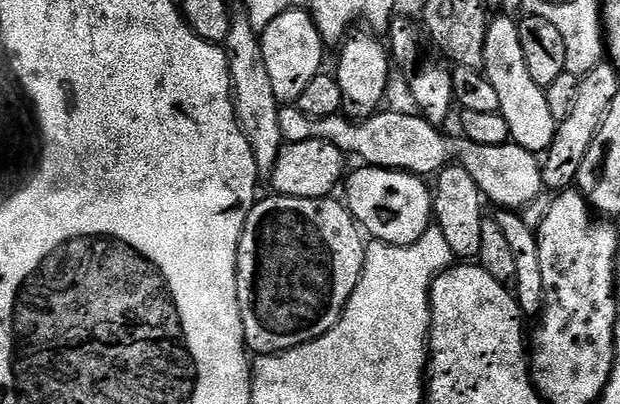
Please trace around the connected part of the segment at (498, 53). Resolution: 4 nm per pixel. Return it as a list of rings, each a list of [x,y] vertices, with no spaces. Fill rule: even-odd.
[[[495,17],[491,21],[484,44],[484,73],[492,88],[496,88],[496,96],[500,96],[500,112],[504,120],[508,120],[512,142],[537,156],[549,150],[556,123],[552,112],[548,112],[545,89],[532,80],[528,64],[524,64],[524,51],[520,49],[520,32],[515,19]]]

